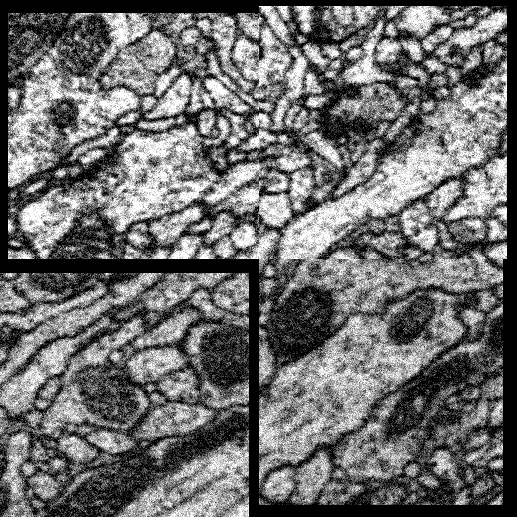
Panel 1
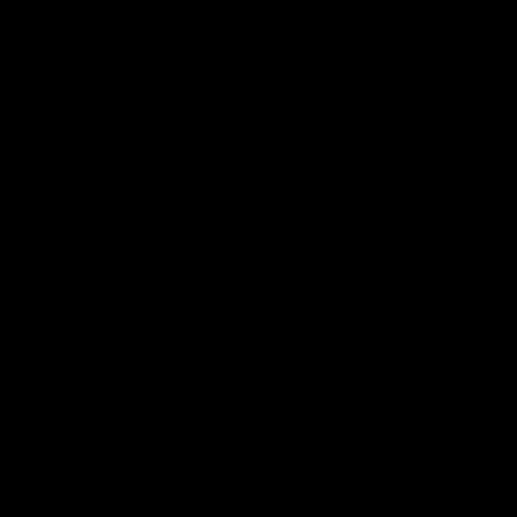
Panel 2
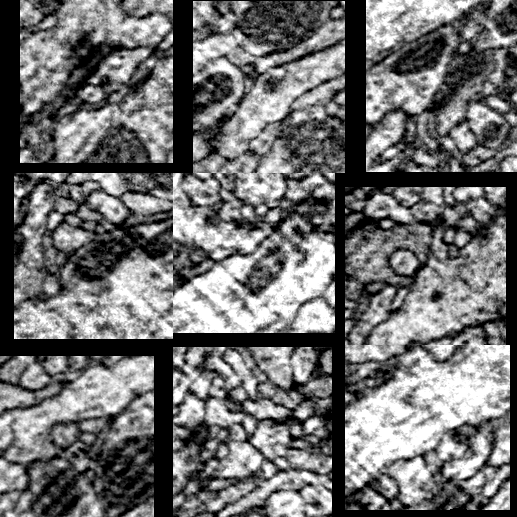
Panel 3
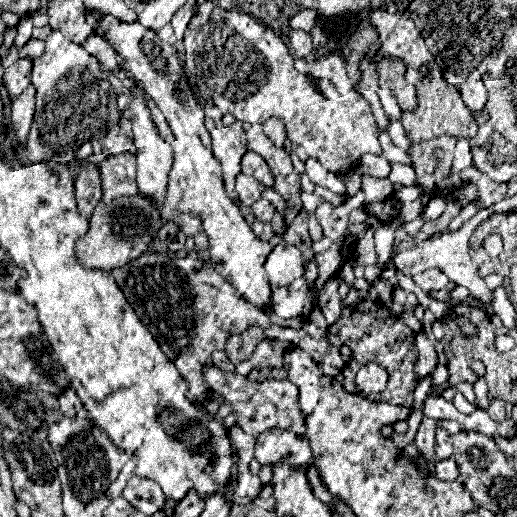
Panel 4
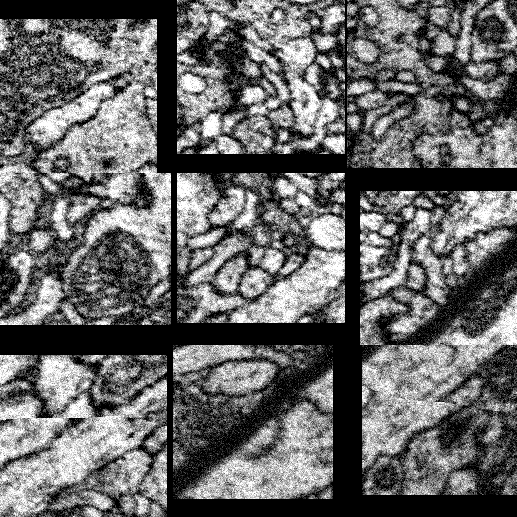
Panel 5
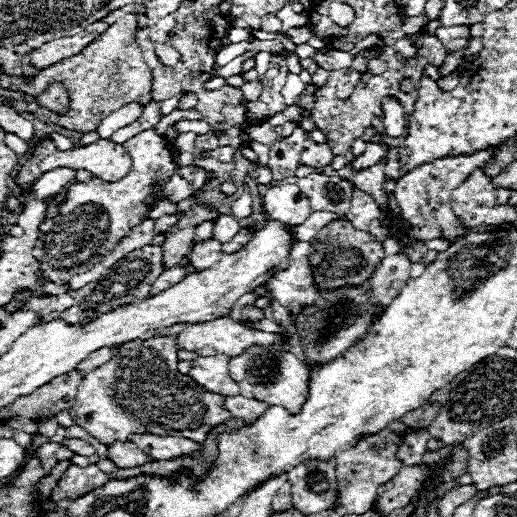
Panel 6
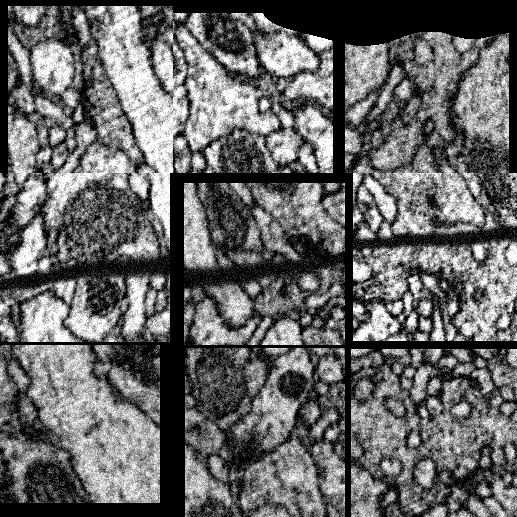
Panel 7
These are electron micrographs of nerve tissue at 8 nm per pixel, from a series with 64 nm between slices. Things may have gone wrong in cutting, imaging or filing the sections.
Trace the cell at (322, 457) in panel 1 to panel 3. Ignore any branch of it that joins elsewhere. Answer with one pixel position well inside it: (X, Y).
(472, 464)

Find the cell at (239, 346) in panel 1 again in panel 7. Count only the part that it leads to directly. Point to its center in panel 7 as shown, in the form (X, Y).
(96, 307)

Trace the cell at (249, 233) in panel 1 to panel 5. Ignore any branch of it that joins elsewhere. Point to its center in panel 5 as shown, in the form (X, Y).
(273, 260)

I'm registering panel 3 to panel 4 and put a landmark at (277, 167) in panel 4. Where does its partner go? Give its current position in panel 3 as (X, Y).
(188, 514)

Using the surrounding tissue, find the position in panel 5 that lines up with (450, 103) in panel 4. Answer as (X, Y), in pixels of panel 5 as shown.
(116, 113)

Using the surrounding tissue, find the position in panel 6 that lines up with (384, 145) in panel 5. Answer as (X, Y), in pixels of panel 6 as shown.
(349, 102)

